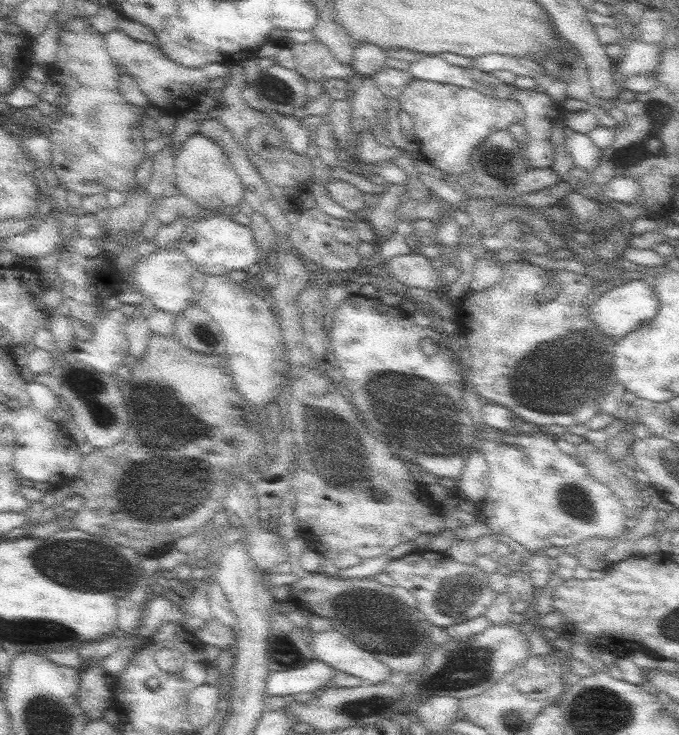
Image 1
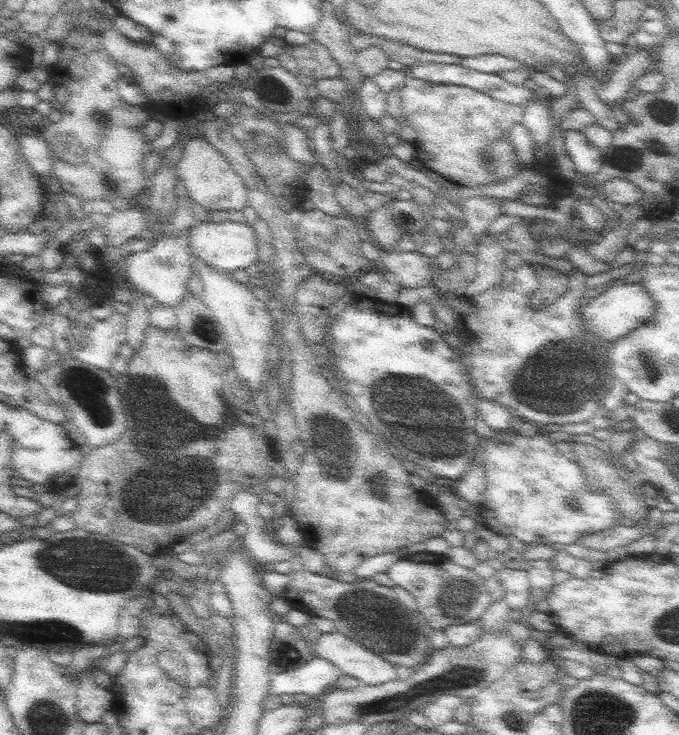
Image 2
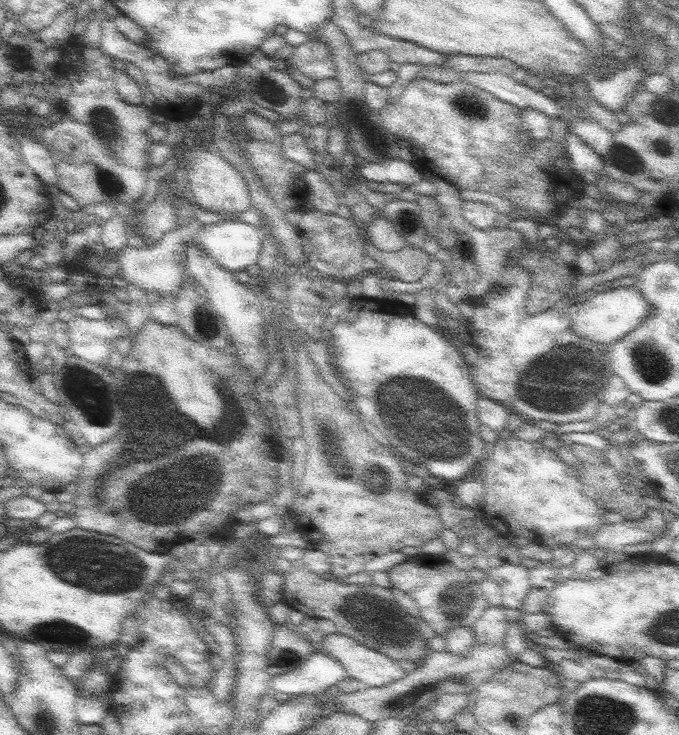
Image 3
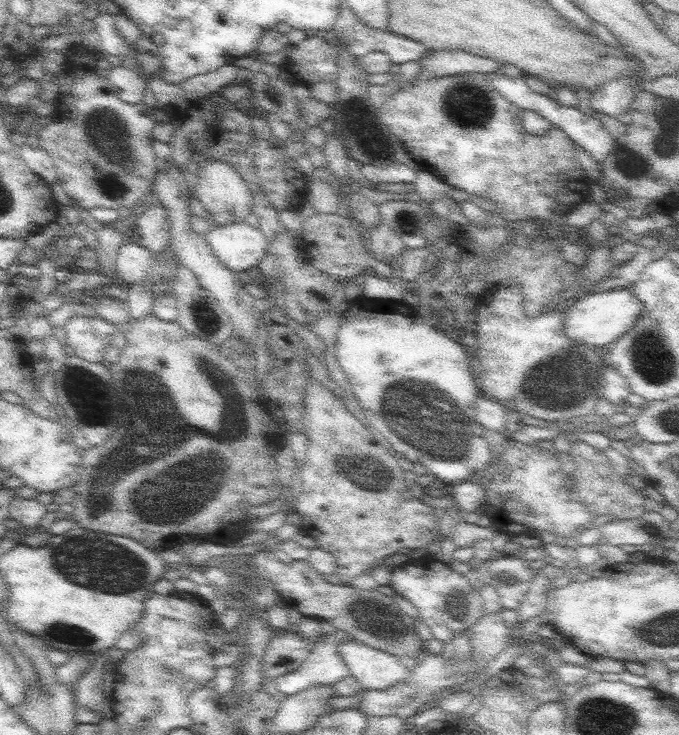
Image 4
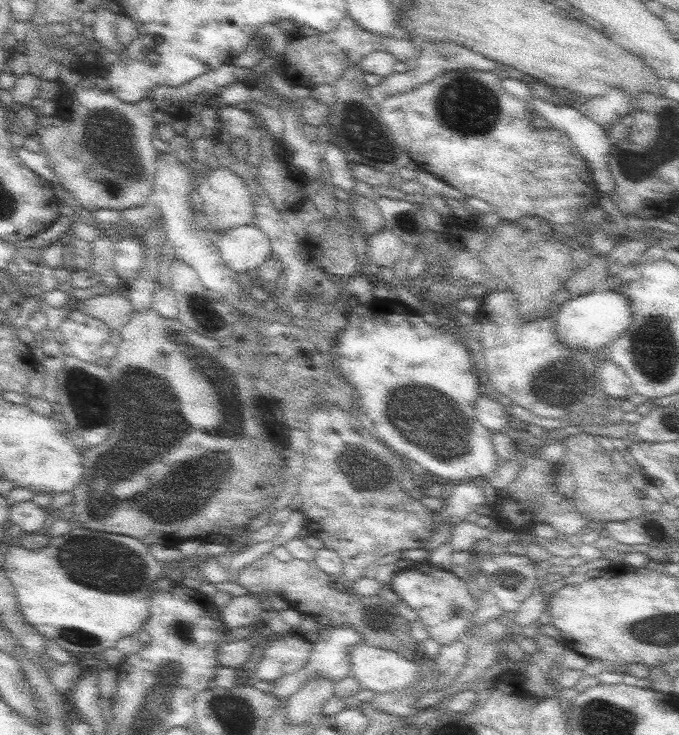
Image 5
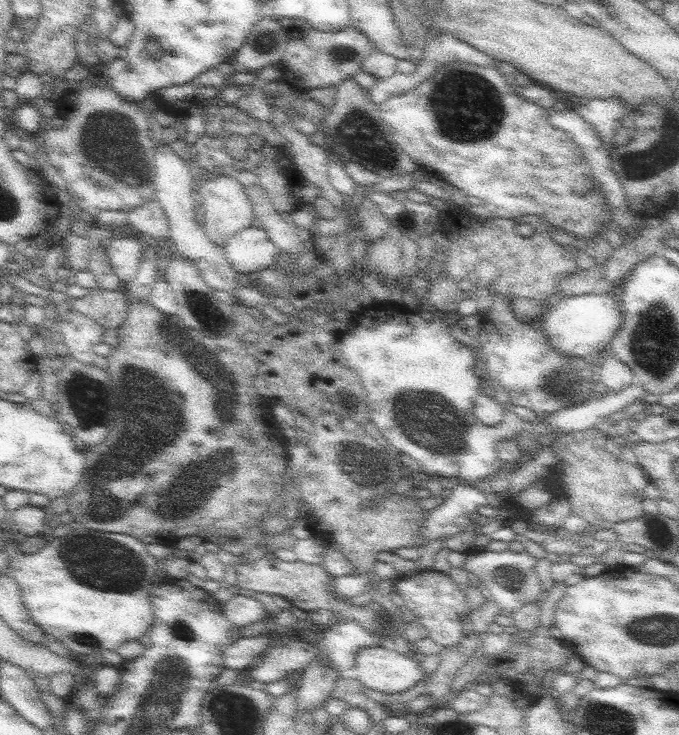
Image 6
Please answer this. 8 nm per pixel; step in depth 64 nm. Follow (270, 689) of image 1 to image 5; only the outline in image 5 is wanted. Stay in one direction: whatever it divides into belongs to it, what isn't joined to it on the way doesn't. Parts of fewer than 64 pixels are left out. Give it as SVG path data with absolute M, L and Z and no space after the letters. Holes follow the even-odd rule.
M321 628L319 630L319 634L317 634L317 638L313 640L313 650L311 650L311 656L309 656L309 660L305 662L305 666L299 670L299 672L293 672L293 674L287 674L287 676L281 676L281 678L277 678L275 682L273 682L273 690L271 690L271 694L275 696L275 698L279 698L279 700L287 700L291 694L295 694L301 686L305 686L305 682L307 680L311 680L311 678L325 678L325 680L331 680L333 684L337 682L337 680L341 680L341 678L345 678L345 676L349 676L349 666L351 666L351 662L349 662L349 648L353 646L353 644L359 644L359 642L363 642L363 638L361 636L357 636L357 632L355 630L351 630L351 628Z

